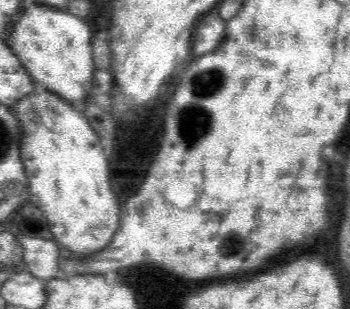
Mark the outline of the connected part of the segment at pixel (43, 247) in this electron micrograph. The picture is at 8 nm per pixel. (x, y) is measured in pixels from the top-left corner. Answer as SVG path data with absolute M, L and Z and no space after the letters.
M16 236L16 239L24 249L26 272L47 281L57 278L61 256L58 242L54 238Z

